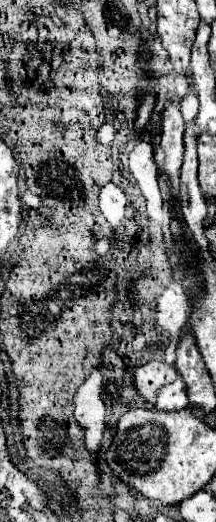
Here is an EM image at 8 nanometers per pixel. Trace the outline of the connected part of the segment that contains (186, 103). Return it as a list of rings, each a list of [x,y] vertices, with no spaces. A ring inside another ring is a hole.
[[[189,84],[187,96],[181,100],[181,114],[183,114],[185,124],[191,124],[197,118],[197,108],[199,108],[199,102],[197,102],[197,96],[195,96],[193,86]]]

